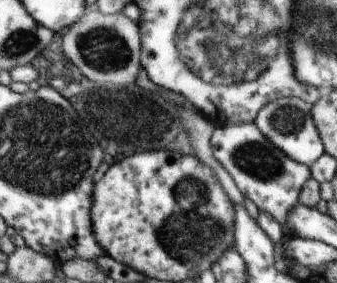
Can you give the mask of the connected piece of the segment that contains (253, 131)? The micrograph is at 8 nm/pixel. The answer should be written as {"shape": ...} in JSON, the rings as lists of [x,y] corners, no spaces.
{"shape":[[[255,122],[216,127],[211,137],[211,149],[213,157],[225,167],[244,197],[255,204],[259,211],[269,213],[281,226],[283,235],[291,233],[285,219],[287,213],[300,202],[301,189],[311,177],[310,166],[287,157],[259,131]]]}

